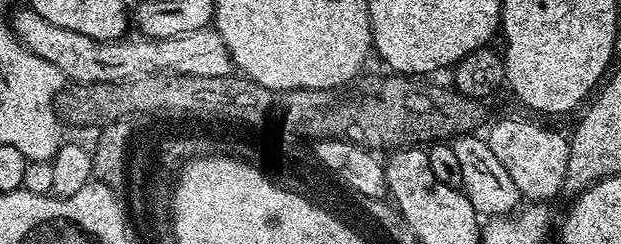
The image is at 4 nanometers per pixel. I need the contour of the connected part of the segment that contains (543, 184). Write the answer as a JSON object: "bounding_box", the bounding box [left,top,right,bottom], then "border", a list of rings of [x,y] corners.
{"bounding_box":[487,121,569,203],"border":[[[501,121],[487,133],[487,140],[496,158],[514,179],[522,198],[533,203],[549,203],[557,192],[560,194],[564,190],[569,158],[569,137],[566,134],[544,129],[533,121]]]}

